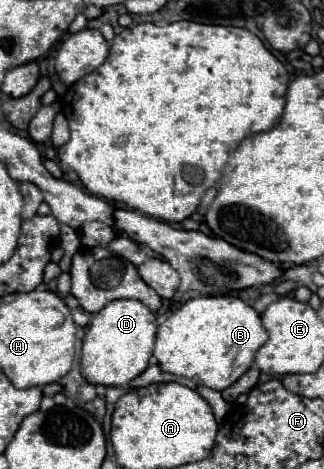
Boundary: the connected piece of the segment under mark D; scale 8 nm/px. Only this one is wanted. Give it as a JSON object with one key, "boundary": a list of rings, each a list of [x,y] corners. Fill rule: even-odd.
{"boundary":[[[115,299],[107,303],[99,313],[93,315],[83,341],[83,373],[89,383],[97,385],[123,385],[141,375],[149,357],[153,355],[153,345],[157,337],[155,313],[137,299]]]}

